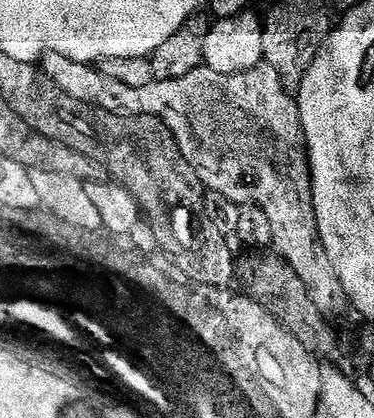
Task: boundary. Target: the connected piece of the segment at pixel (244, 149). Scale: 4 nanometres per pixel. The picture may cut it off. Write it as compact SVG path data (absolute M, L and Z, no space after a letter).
M53 51L43 56L42 70L54 85L58 85L58 89L78 101L89 103L91 107L101 107L115 115L153 115L162 120L175 137L178 149L182 149L182 157L190 161L207 190L222 193L222 197L230 197L230 201L251 205L266 213L275 254L286 260L294 273L298 273L302 285L306 285L306 293L310 293L321 313L335 317L349 310L346 289L342 289L342 281L338 281L338 272L318 233L312 196L312 166L308 164L308 142L304 136L300 104L289 95L278 72L269 63L261 61L254 69L237 75L214 73L214 69L202 65L194 69L194 73L186 73L186 77L162 79L142 85L142 89L130 89L130 85L121 85L106 77L99 66L70 61L70 57Z

